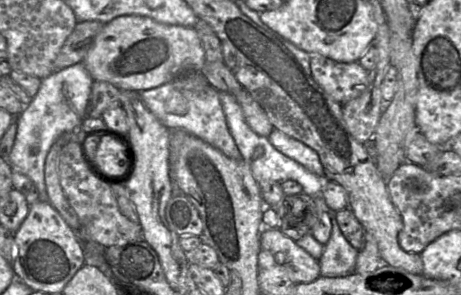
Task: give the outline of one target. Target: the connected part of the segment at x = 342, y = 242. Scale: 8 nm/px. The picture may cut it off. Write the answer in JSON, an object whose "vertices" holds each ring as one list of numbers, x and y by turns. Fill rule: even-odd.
{"vertices":[[331,212,330,218,331,235,319,259,320,277,345,277,354,273,359,251,343,236,335,219,335,212]]}

